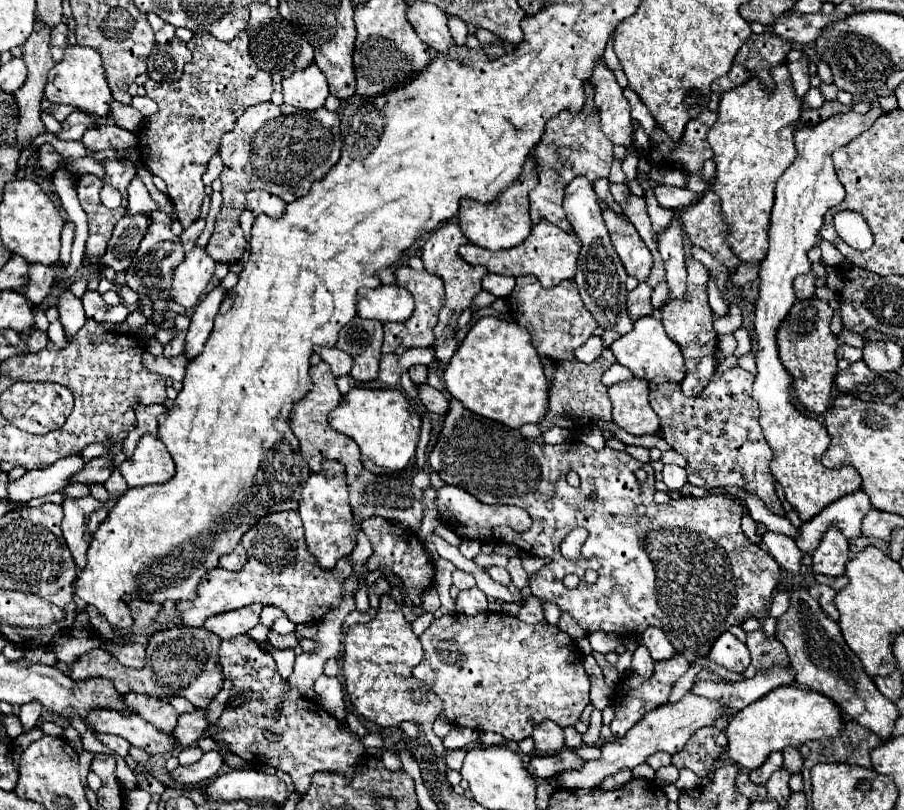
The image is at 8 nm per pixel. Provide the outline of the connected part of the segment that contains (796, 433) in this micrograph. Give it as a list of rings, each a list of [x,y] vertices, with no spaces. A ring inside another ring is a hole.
[[[873,102],[869,112],[859,114],[855,110],[847,114],[839,114],[819,122],[817,126],[799,128],[795,132],[797,160],[789,166],[789,170],[775,184],[775,206],[771,214],[769,228],[769,252],[761,262],[759,272],[759,302],[755,310],[755,332],[757,332],[757,352],[755,352],[755,384],[751,398],[759,404],[761,410],[761,428],[773,450],[771,474],[783,486],[785,498],[793,504],[793,508],[807,522],[817,516],[827,504],[837,498],[851,494],[861,488],[861,476],[853,466],[843,468],[825,468],[821,464],[821,456],[827,450],[829,434],[821,422],[813,416],[799,412],[791,398],[793,378],[781,364],[777,356],[777,328],[783,318],[789,314],[797,296],[793,290],[793,280],[799,274],[811,270],[811,262],[807,252],[817,244],[819,228],[823,226],[823,216],[829,208],[837,206],[845,198],[845,190],[837,180],[831,154],[845,146],[849,140],[859,136],[867,126],[871,126],[883,114],[881,106]]]

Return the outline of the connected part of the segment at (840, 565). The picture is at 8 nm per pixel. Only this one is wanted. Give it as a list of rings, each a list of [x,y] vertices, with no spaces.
[[[829,528],[821,544],[813,552],[813,570],[825,576],[843,576],[847,560],[849,560],[847,538],[837,528]]]

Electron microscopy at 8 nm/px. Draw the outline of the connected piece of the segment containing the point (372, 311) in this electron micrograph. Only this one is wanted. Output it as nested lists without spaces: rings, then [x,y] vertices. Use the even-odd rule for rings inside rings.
[[[401,286],[361,288],[357,292],[357,314],[379,322],[403,322],[413,314],[413,298]]]

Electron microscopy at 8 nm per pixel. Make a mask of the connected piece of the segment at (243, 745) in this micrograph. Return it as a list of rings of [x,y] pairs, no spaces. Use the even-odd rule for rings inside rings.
[[[235,636],[231,640],[221,642],[219,662],[227,680],[233,682],[231,698],[235,694],[247,694],[239,706],[231,706],[233,710],[225,710],[219,718],[221,732],[217,734],[237,756],[253,764],[253,756],[267,766],[289,772],[293,776],[295,790],[305,794],[309,790],[311,778],[315,772],[335,772],[343,778],[353,778],[355,766],[359,766],[365,746],[353,738],[353,734],[329,712],[317,706],[313,700],[305,698],[293,686],[287,686],[287,680],[279,676],[275,660],[269,652],[265,652],[255,640],[249,636]],[[269,704],[279,704],[281,716],[279,720],[269,716]],[[265,732],[281,734],[279,742],[269,742]]]

